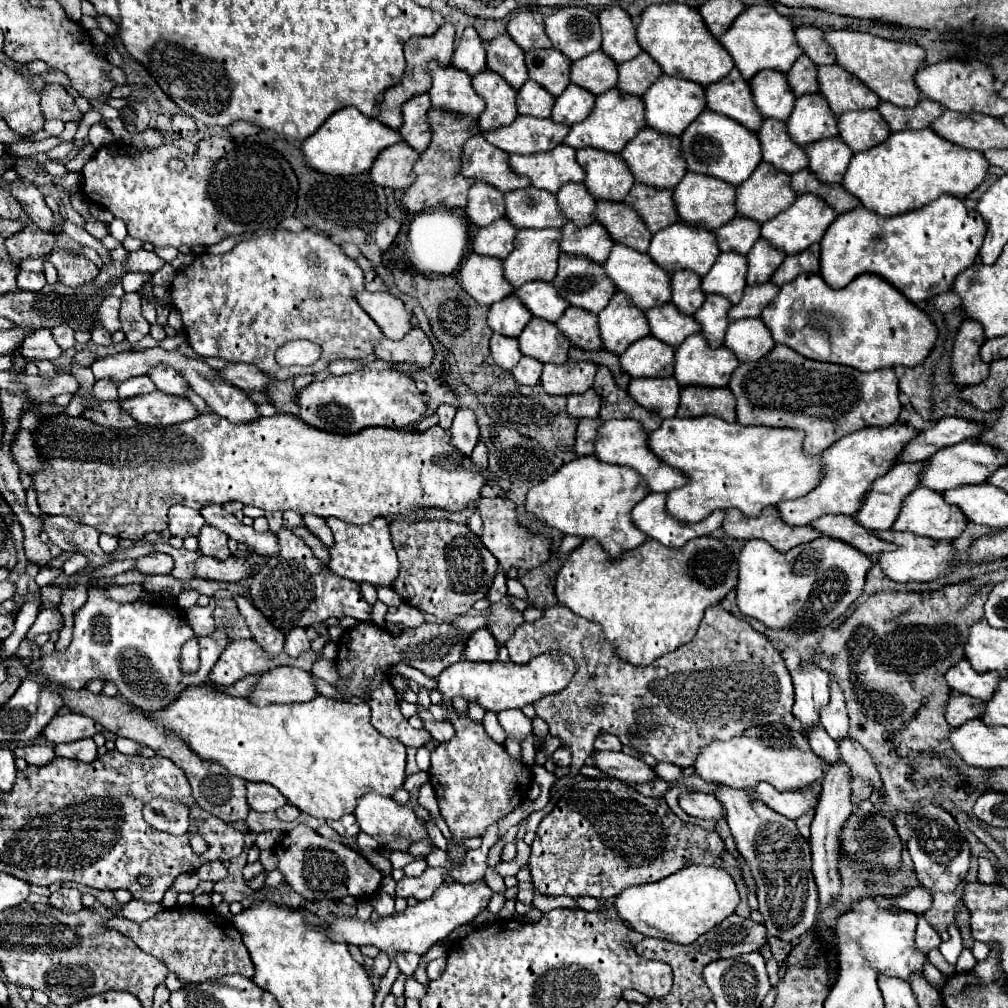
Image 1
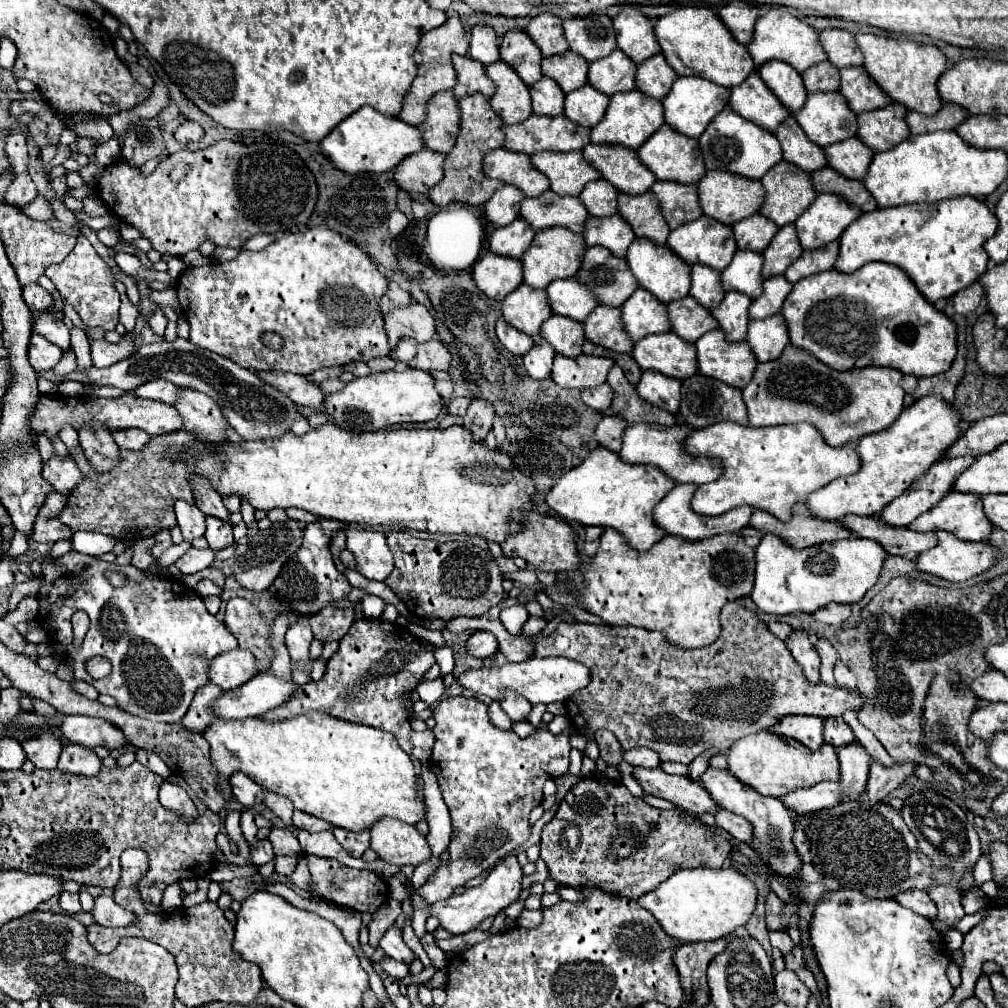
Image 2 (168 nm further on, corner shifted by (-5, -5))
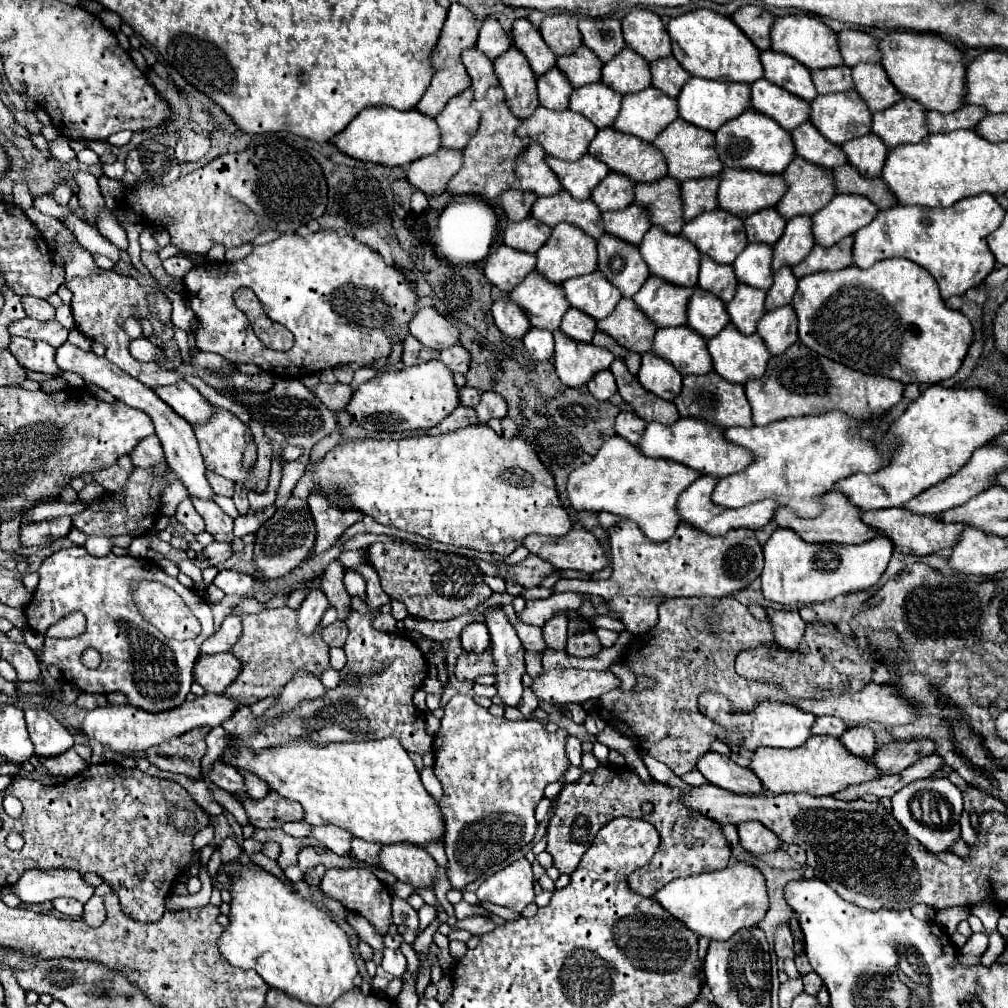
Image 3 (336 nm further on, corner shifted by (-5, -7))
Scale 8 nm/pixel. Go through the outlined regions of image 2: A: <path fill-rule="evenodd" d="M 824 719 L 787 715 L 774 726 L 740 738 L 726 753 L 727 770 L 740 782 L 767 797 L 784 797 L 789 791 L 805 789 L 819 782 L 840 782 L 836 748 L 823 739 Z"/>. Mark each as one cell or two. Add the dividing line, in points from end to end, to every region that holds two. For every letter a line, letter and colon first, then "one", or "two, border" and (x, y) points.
A: two, border (766, 730), (777, 735), (796, 739), (811, 750), (818, 749), (824, 742)

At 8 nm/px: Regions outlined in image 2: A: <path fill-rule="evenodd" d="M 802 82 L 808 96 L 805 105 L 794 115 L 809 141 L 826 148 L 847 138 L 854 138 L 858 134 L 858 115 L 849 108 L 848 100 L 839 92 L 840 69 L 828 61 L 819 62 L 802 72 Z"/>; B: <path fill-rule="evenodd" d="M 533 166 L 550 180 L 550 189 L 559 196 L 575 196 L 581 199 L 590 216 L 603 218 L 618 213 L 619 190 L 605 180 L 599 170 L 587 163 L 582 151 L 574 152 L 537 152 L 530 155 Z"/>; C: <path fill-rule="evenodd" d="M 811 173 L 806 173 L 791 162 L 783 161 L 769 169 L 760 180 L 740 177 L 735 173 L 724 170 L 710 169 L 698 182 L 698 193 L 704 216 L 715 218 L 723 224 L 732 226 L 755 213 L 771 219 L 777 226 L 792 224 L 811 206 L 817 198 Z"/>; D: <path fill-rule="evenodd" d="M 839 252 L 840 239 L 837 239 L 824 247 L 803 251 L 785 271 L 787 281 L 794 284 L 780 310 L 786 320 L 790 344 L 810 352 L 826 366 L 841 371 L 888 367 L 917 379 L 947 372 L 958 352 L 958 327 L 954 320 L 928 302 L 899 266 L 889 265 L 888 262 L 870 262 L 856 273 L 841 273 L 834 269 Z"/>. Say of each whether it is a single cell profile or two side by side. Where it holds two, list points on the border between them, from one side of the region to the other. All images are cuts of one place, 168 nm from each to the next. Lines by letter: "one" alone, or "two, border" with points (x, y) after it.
A: two, border (838, 91), (823, 92), (808, 94)
B: two, border (601, 177), (589, 181), (579, 196)
C: two, border (760, 180), (765, 195), (758, 210), (759, 212)
D: two, border (833, 269), (802, 277), (794, 284)

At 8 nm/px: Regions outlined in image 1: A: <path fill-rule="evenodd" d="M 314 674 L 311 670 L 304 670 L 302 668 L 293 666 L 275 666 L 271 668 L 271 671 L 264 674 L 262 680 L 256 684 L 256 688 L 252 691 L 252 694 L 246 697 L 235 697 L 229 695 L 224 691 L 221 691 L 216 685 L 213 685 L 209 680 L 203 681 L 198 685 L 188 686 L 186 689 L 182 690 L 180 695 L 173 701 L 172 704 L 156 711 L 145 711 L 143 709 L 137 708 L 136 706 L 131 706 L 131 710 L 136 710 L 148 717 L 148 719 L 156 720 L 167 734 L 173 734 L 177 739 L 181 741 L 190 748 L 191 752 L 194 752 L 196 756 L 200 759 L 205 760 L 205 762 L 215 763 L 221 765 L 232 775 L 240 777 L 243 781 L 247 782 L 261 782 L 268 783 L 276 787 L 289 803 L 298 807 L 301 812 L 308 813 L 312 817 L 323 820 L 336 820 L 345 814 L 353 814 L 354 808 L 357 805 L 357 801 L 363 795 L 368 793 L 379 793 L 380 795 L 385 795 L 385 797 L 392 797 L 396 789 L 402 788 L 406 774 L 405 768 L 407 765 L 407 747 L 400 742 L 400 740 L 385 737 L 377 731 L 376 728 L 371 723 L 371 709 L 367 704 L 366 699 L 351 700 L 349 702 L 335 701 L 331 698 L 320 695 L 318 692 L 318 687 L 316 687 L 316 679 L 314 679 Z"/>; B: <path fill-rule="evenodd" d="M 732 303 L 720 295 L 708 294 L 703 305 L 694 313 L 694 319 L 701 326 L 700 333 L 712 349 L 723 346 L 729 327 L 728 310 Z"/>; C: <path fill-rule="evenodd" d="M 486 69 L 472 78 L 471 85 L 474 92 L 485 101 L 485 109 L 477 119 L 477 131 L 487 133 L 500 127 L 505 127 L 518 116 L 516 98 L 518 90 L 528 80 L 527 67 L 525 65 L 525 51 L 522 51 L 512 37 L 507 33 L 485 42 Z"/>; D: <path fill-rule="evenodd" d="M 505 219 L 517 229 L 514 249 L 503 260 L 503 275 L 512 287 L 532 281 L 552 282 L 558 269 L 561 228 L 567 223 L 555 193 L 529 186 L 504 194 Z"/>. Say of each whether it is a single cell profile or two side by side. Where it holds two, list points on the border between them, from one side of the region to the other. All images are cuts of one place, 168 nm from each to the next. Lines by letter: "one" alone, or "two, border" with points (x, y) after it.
A: two, border (320, 695), (307, 701), (271, 702), (262, 705), (257, 704), (248, 697)
B: one
C: two, border (487, 67), (501, 78), (516, 92)
D: two, border (560, 229), (544, 227), (517, 230)

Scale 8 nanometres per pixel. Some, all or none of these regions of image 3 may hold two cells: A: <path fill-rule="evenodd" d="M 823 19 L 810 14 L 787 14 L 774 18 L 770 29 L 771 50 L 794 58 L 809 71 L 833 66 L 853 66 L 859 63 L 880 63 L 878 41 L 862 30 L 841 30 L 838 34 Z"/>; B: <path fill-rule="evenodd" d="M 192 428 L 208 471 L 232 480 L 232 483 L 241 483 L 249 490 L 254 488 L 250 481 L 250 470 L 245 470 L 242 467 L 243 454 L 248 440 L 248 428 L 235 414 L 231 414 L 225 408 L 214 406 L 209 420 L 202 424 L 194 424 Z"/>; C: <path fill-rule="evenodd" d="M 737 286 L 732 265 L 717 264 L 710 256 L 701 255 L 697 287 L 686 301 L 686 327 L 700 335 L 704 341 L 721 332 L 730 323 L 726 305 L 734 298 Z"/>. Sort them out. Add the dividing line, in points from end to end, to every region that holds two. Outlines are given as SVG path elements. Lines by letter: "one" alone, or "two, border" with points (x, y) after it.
A: two, border (837, 34), (836, 42), (843, 64)
B: one
C: two, border (697, 287), (714, 294), (726, 304)

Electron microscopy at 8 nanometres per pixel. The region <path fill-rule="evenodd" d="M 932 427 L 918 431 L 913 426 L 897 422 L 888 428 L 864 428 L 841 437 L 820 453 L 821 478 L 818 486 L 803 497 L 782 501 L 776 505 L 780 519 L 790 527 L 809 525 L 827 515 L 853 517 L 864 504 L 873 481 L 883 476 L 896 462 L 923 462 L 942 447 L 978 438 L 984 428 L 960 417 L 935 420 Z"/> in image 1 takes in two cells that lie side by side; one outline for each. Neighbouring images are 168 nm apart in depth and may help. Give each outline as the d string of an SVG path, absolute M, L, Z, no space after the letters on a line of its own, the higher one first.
M944 417L939 420L935 420L936 423L932 427L928 427L915 434L915 437L905 445L902 451L897 456L898 463L904 462L923 462L942 447L948 447L949 445L955 445L961 443L964 440L970 438L978 438L980 433L983 433L984 428L974 423L974 421L968 421L968 419L961 419L960 417Z
M897 422L897 424L890 425L888 428L864 428L841 437L839 441L830 445L829 449L824 449L823 453L820 453L821 478L818 486L811 489L810 492L803 495L803 497L782 501L776 505L780 519L786 523L786 525L796 527L809 525L811 521L815 521L815 519L827 515L847 515L853 517L862 507L862 504L864 504L866 494L871 489L873 481L883 476L895 465L899 453L917 433L919 433L919 431L915 429L915 427Z

